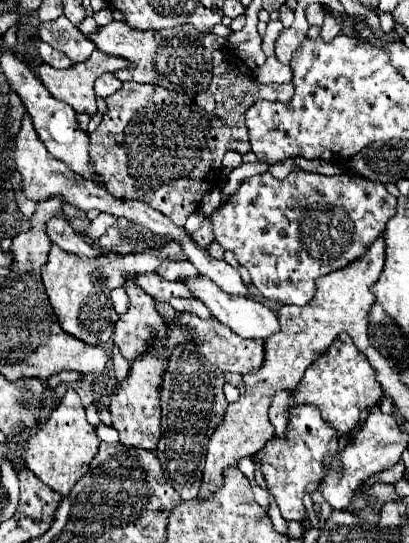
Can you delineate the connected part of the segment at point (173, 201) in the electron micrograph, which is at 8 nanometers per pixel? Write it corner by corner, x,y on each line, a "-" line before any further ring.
218,52
214,58
210,86
200,94
180,94
154,84
124,82
122,88
106,98
106,114
98,128
90,134
90,162
98,174
98,184
104,186
114,198
142,200
154,210
168,216
176,226
184,226
186,218
194,214
206,192
216,188
220,178
222,158
228,150
238,154
250,152
244,112
258,100
286,102
294,96
294,84
258,84
250,70
238,58
226,58

